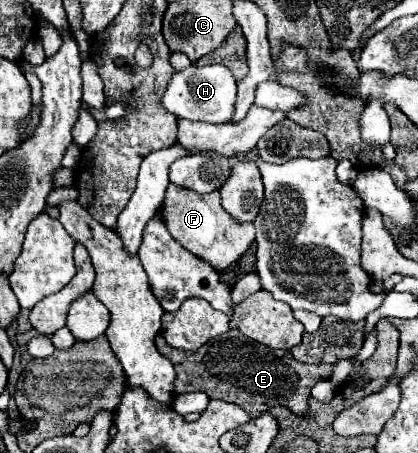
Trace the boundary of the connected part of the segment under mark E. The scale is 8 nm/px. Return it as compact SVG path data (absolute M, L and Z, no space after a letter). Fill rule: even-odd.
M229 329L193 353L185 353L167 345L161 333L155 337L155 345L159 353L165 355L175 367L175 393L203 391L209 395L209 399L221 399L243 407L251 417L257 417L275 405L285 405L293 413L305 415L311 383L315 385L315 381L331 377L331 365L299 363L287 349L271 349L251 341L239 329Z

